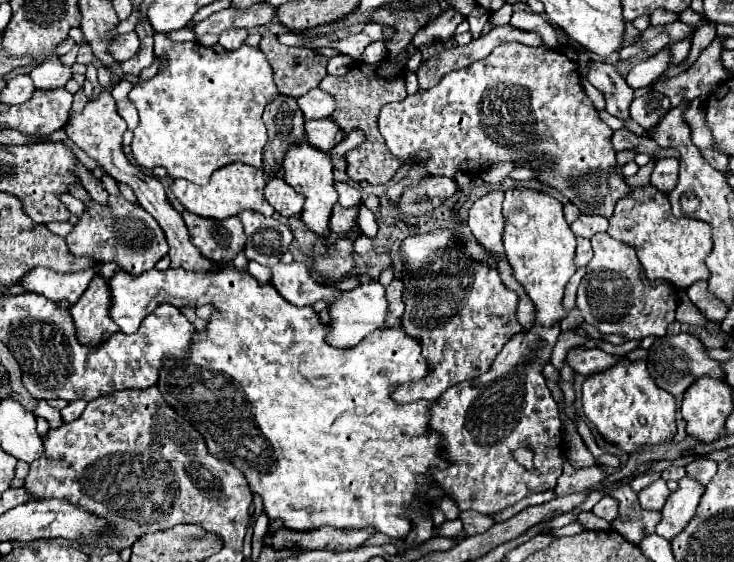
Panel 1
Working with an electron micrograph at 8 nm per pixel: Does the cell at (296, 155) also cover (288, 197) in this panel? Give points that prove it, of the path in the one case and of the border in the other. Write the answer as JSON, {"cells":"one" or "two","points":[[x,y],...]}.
{"cells":"two","points":[[282,175],[287,184],[290,184],[306,198],[302,214],[300,215]]}

